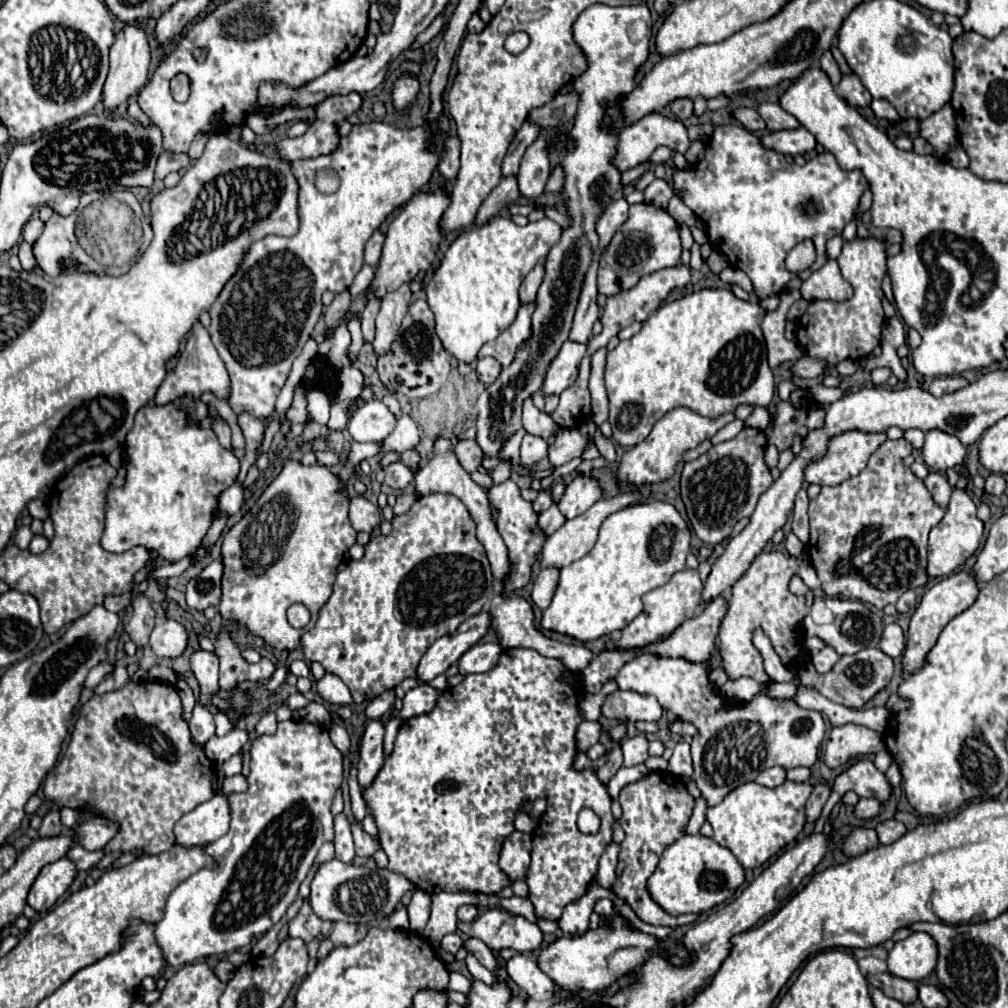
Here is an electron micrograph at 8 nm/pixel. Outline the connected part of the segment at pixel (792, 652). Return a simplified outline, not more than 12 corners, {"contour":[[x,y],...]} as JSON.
{"contour":[[762,551],[734,583],[718,635],[728,679],[768,683],[752,643],[782,663],[806,663],[798,559]]}

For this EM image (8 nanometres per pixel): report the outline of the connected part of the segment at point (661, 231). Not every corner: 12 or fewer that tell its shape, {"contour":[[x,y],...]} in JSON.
{"contour":[[646,203],[600,257],[598,293],[678,265],[678,223]]}

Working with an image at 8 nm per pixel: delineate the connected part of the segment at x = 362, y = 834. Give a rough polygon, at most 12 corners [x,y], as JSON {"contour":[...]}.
{"contour":[[352,825],[356,855],[370,857],[380,841],[360,825]]}

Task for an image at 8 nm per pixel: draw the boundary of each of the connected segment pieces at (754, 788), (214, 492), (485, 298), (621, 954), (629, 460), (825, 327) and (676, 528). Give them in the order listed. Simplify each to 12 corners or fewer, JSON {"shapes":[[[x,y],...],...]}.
{"shapes":[[[744,783],[706,819],[756,869],[798,837],[810,783]],[[140,409],[102,547],[194,555],[240,461]],[[498,215],[452,241],[426,285],[462,363],[512,325],[560,225]],[[622,917],[556,939],[538,967],[576,995],[650,957],[656,937]],[[668,411],[618,461],[620,485],[674,475],[688,449],[734,421]],[[854,239],[836,259],[854,289],[814,299],[796,327],[828,371],[880,345],[886,247]],[[656,499],[612,513],[560,571],[542,627],[624,629],[682,571],[690,531]]]}

